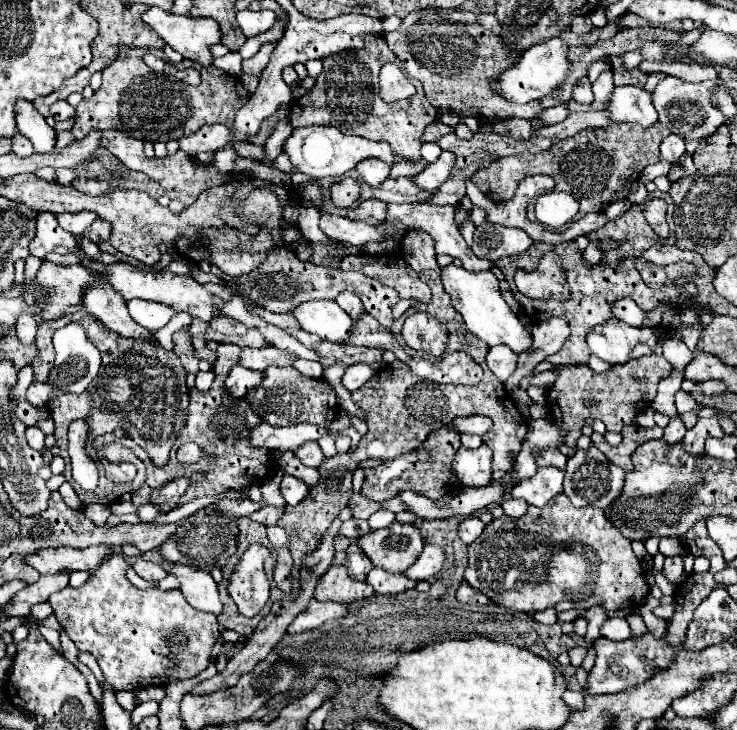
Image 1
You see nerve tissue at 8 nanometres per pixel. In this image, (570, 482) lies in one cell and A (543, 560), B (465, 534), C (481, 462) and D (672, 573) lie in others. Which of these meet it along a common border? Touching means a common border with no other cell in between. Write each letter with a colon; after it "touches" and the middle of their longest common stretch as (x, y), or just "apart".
A: touches (581, 506)
B: apart
C: apart
D: apart

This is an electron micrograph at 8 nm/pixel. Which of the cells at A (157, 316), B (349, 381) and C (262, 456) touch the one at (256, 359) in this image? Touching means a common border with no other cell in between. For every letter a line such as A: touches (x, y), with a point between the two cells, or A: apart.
A: apart
B: apart
C: touches (238, 357)

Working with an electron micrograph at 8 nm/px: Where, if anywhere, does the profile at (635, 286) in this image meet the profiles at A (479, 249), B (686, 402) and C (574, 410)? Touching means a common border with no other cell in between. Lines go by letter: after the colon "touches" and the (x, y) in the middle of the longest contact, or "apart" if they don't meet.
A: touches (514, 253)
B: apart
C: touches (571, 365)

